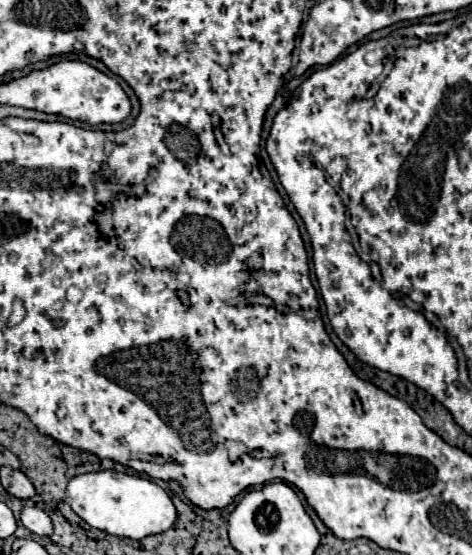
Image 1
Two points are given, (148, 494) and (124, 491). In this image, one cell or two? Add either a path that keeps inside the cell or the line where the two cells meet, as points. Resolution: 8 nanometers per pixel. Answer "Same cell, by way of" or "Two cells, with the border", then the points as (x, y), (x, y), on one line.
Same cell, by way of (137, 498)

